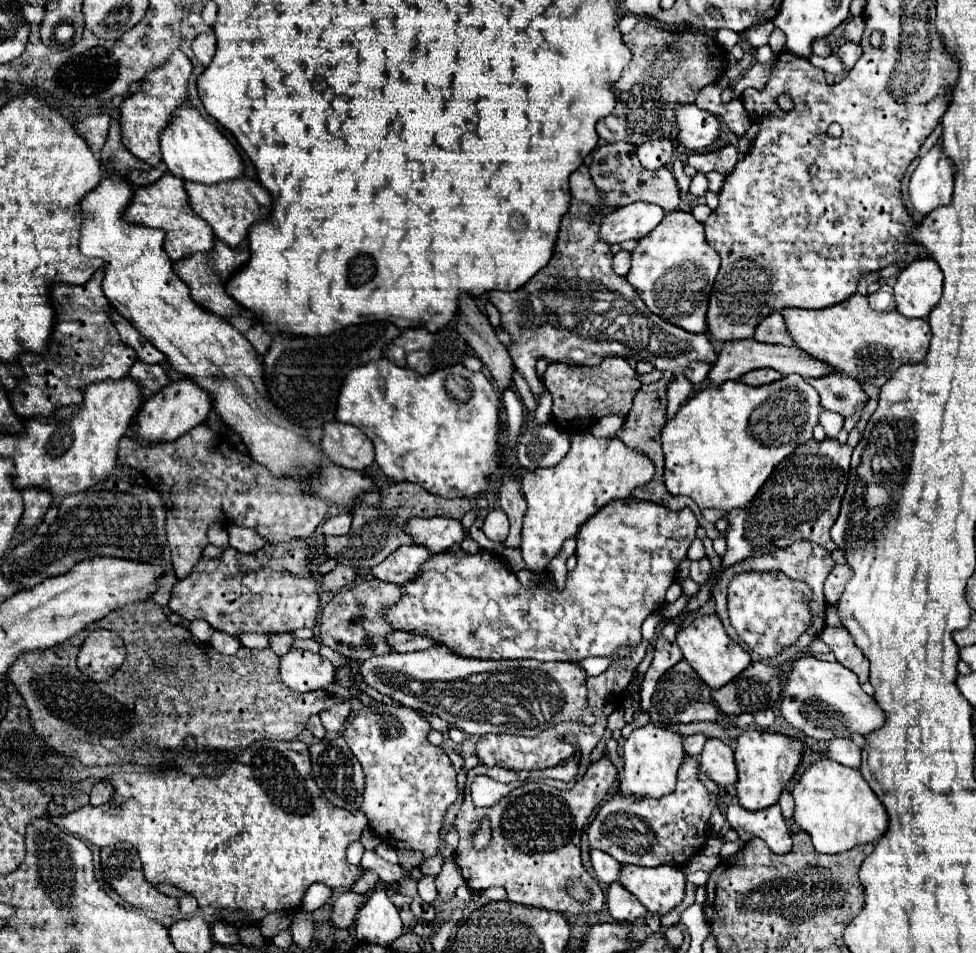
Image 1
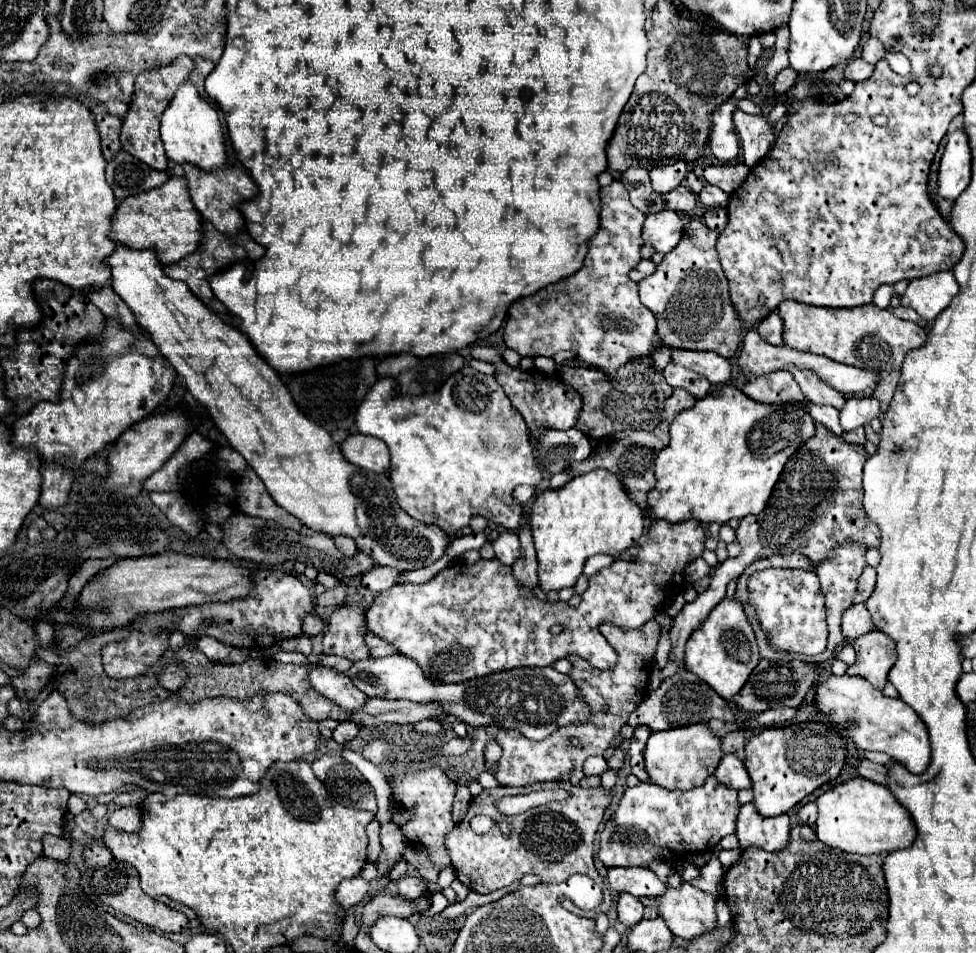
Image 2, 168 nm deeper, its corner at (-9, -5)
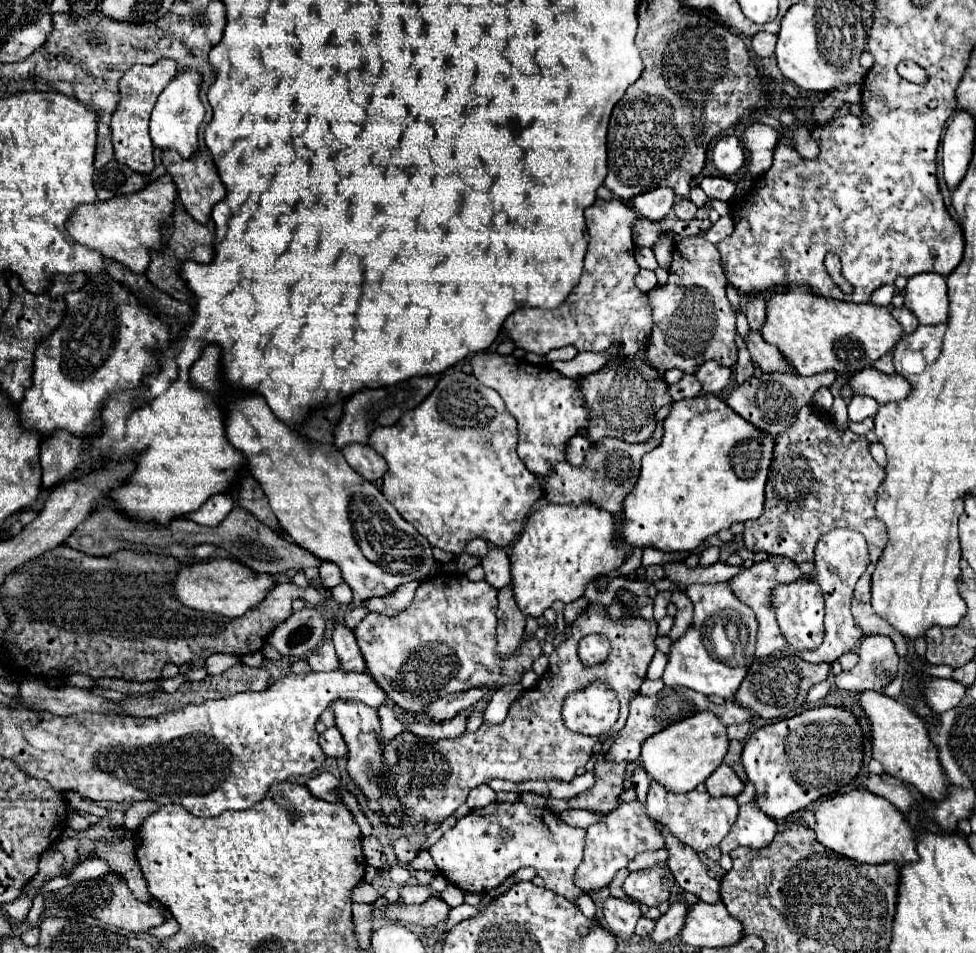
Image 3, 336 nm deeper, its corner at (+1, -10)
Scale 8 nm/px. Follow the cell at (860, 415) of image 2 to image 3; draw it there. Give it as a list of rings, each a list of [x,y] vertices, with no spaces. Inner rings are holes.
[[[856,395],[852,397],[850,405],[848,405],[848,417],[852,421],[862,421],[866,417],[872,417],[876,415],[876,411],[880,409],[880,405],[876,407],[876,401],[872,397],[866,397],[866,395]]]

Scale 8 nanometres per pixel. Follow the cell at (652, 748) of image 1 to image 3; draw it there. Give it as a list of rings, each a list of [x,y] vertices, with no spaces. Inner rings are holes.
[[[696,711],[694,715],[666,727],[642,745],[642,763],[646,773],[662,783],[670,791],[692,791],[698,783],[704,783],[710,773],[720,767],[728,753],[728,735],[722,721],[712,711]]]

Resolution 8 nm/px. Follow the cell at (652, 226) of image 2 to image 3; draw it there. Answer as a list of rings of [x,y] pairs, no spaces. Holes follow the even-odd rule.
[[[660,239],[660,241],[652,247],[652,251],[654,251],[654,255],[656,255],[656,259],[658,259],[660,267],[668,269],[668,267],[670,267],[670,263],[672,263],[674,243],[672,243],[672,241],[668,241],[668,239]]]

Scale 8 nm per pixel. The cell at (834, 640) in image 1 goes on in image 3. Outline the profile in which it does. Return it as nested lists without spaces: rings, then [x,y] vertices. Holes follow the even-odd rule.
[[[884,635],[864,637],[858,655],[860,663],[854,669],[834,677],[836,687],[848,691],[884,691],[884,687],[896,677],[900,661],[892,639]]]

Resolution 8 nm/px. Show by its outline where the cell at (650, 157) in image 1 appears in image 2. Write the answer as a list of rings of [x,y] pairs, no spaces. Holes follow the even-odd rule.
[[[676,160],[672,164],[658,164],[650,170],[652,188],[656,192],[674,190],[686,178],[686,172],[688,172],[688,166],[686,166],[684,160]]]

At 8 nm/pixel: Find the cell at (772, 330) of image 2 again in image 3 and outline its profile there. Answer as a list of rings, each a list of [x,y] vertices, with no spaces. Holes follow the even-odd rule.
[[[754,295],[746,299],[744,305],[746,317],[748,317],[748,325],[752,331],[760,331],[764,319],[766,319],[766,299],[762,295]]]

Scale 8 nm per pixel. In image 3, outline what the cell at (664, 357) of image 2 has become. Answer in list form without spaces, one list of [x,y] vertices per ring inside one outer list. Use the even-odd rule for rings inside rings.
[[[702,235],[680,239],[674,249],[668,285],[650,291],[648,299],[654,327],[650,335],[652,345],[646,349],[646,361],[652,367],[658,371],[676,367],[692,375],[710,359],[730,369],[736,365],[736,313],[726,297],[726,277],[716,245],[708,243]]]

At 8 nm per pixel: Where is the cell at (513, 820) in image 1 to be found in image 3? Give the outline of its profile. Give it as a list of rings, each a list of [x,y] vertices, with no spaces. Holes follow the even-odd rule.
[[[520,801],[516,803],[490,803],[484,809],[476,809],[446,831],[438,843],[430,847],[430,855],[438,865],[440,873],[448,883],[460,887],[468,893],[490,891],[498,887],[506,877],[516,873],[520,867],[534,867],[544,879],[544,887],[564,895],[574,901],[582,891],[572,881],[576,867],[582,861],[584,829],[574,829],[558,821],[558,817],[548,809],[528,807]],[[502,831],[510,833],[510,839],[502,839]]]

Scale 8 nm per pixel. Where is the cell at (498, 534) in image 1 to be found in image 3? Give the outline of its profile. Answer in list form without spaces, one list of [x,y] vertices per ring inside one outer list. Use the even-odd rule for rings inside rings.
[[[490,549],[482,559],[482,567],[486,571],[486,581],[494,589],[502,589],[510,585],[510,559],[502,549]]]

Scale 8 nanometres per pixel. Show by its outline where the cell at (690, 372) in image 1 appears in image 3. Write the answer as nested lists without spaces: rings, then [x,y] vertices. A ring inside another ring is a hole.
[[[684,375],[680,379],[680,383],[676,385],[670,385],[670,395],[674,401],[680,401],[680,399],[688,399],[688,397],[696,397],[700,391],[702,391],[702,385],[698,383],[698,379],[694,375]]]

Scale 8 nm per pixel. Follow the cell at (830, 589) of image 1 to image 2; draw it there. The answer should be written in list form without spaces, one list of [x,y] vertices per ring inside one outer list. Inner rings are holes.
[[[866,566],[858,578],[858,586],[856,586],[856,594],[854,594],[854,602],[864,602],[872,590],[874,590],[874,584],[876,584],[876,570]]]

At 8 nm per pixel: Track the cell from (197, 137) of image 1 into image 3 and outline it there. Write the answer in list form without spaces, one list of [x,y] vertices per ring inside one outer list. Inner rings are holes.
[[[186,69],[180,71],[160,93],[150,117],[150,137],[158,149],[176,149],[182,157],[190,157],[198,151],[198,127],[204,119],[200,85],[202,85],[202,75],[194,69]]]

